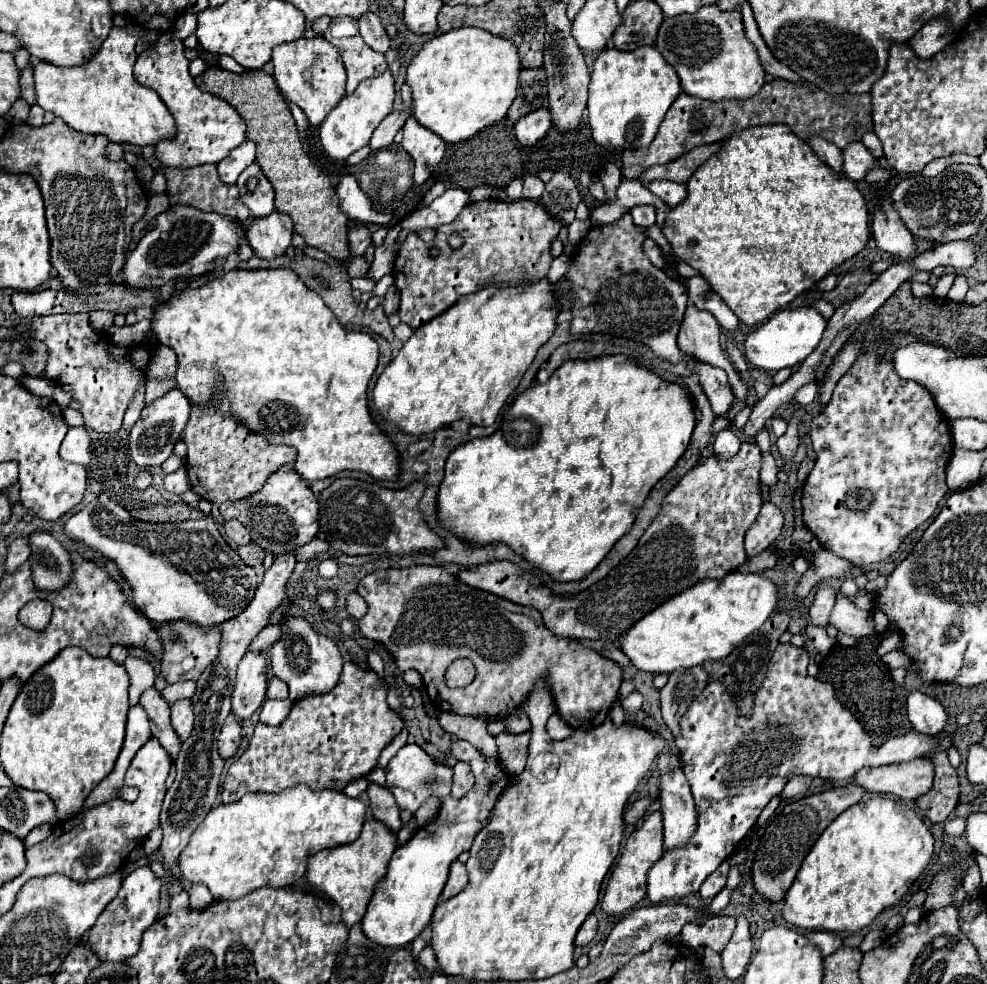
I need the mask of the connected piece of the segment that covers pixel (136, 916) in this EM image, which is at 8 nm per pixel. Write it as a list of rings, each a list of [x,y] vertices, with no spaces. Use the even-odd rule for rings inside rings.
[[[149,865],[135,869],[123,879],[123,885],[117,897],[105,907],[97,923],[87,933],[87,939],[101,961],[123,961],[135,955],[135,951],[139,949],[139,939],[143,931],[151,923],[155,923],[159,915],[159,889],[161,889],[161,879],[153,873]]]

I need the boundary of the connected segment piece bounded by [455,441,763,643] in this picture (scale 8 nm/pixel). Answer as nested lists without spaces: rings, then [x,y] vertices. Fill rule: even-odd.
[[[743,441],[737,455],[729,459],[711,453],[699,461],[667,493],[659,515],[643,533],[637,547],[605,579],[575,597],[563,599],[553,595],[535,577],[523,573],[509,561],[463,569],[455,577],[473,589],[535,607],[547,627],[561,639],[601,639],[605,643],[617,643],[639,619],[671,597],[701,581],[719,581],[747,561],[743,539],[763,505],[759,467],[761,451],[749,441]]]

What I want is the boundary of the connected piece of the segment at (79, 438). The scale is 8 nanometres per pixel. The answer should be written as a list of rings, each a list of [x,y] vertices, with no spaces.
[[[69,427],[61,445],[61,457],[79,465],[87,465],[91,461],[91,445],[85,427]]]

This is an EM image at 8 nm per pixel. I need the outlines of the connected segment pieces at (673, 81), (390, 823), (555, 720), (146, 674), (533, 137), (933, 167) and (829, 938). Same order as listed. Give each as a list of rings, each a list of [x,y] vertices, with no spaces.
[[[651,47],[619,51],[603,49],[595,61],[589,83],[589,125],[593,139],[607,149],[637,149],[647,147],[665,119],[671,103],[679,97],[681,83],[675,69]]]
[[[369,783],[367,795],[369,795],[373,817],[379,819],[391,833],[399,833],[401,819],[399,819],[399,807],[395,803],[395,797],[377,783]]]
[[[551,715],[549,721],[547,721],[547,731],[549,731],[549,737],[551,739],[565,739],[567,735],[571,735],[573,731],[563,725],[563,721],[559,719],[559,715]]]
[[[127,657],[125,659],[125,669],[129,673],[129,679],[131,679],[131,685],[129,685],[129,705],[137,705],[139,703],[139,695],[153,687],[153,681],[155,681],[155,669],[147,669],[147,661],[141,661],[141,659],[135,659],[135,657]]]
[[[537,109],[515,123],[515,137],[521,145],[531,147],[541,141],[551,129],[551,117],[547,109]]]
[[[949,155],[949,157],[941,157],[941,159],[933,159],[933,161],[927,163],[923,175],[927,175],[927,177],[935,177],[935,175],[941,173],[949,163],[959,163],[959,159],[953,159],[953,155]]]
[[[809,931],[805,933],[805,937],[819,947],[819,951],[823,953],[823,957],[835,953],[841,945],[843,945],[843,939],[839,935],[833,935],[833,933],[827,933],[827,931]]]

